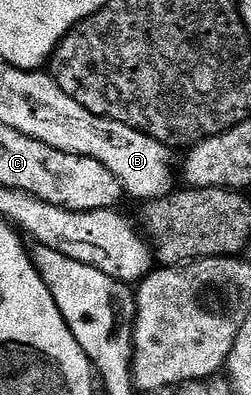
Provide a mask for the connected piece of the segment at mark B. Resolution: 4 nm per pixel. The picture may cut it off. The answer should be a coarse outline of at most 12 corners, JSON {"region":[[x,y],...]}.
{"region":[[56,108],[58,150],[102,162],[129,197],[173,191],[173,153],[145,132]]}

